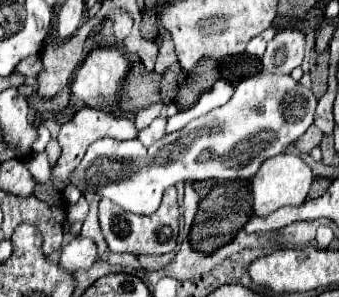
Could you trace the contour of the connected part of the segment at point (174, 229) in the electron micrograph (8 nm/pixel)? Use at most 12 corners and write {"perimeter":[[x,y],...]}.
{"perimeter":[[177,188],[151,216],[111,200],[99,220],[111,252],[167,254],[177,246]]}

